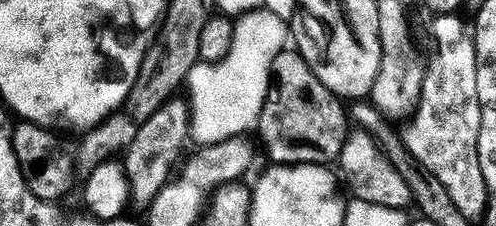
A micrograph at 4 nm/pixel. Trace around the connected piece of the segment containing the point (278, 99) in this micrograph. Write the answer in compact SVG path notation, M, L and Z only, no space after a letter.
M295 48L280 50L271 64L269 73L272 75L269 91L255 127L256 133L261 133L261 142L265 145L266 152L269 153L268 161L273 164L291 162L329 164L332 163L332 158L333 161L340 159L345 136L351 129L342 99L331 93L323 84L323 80L319 80L319 76L315 76L315 72L311 72L307 60L303 60L303 56Z

